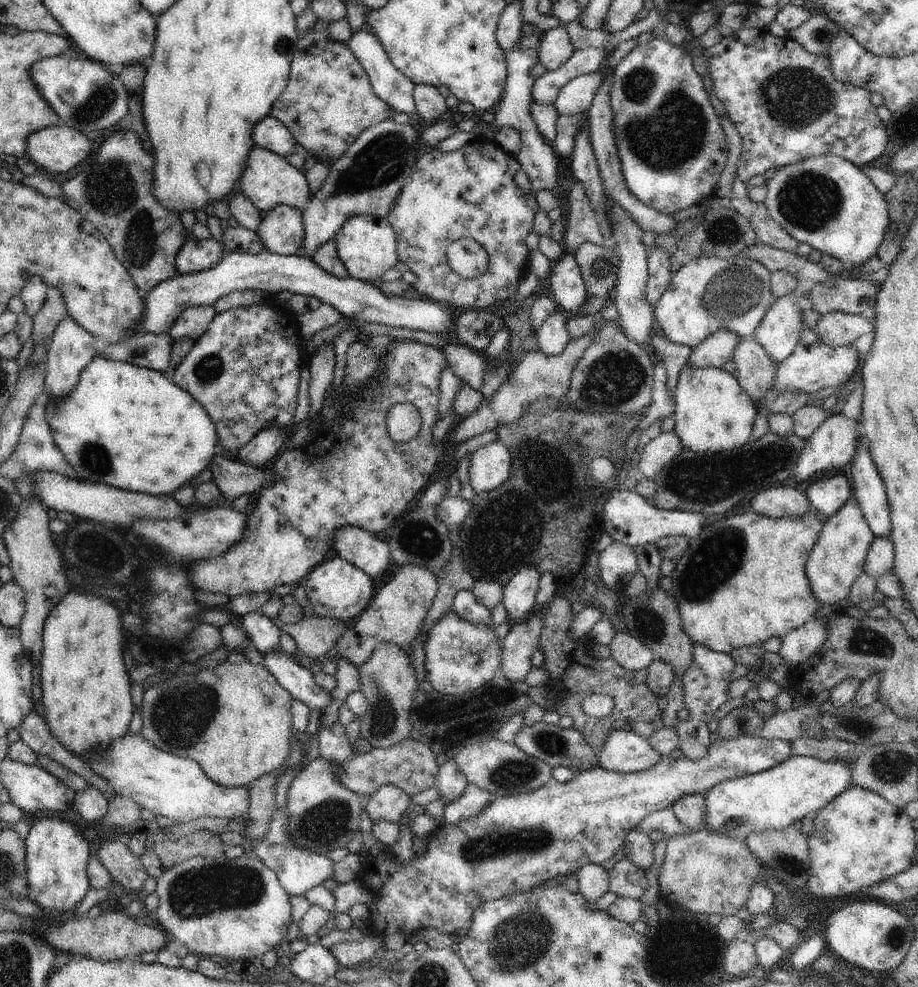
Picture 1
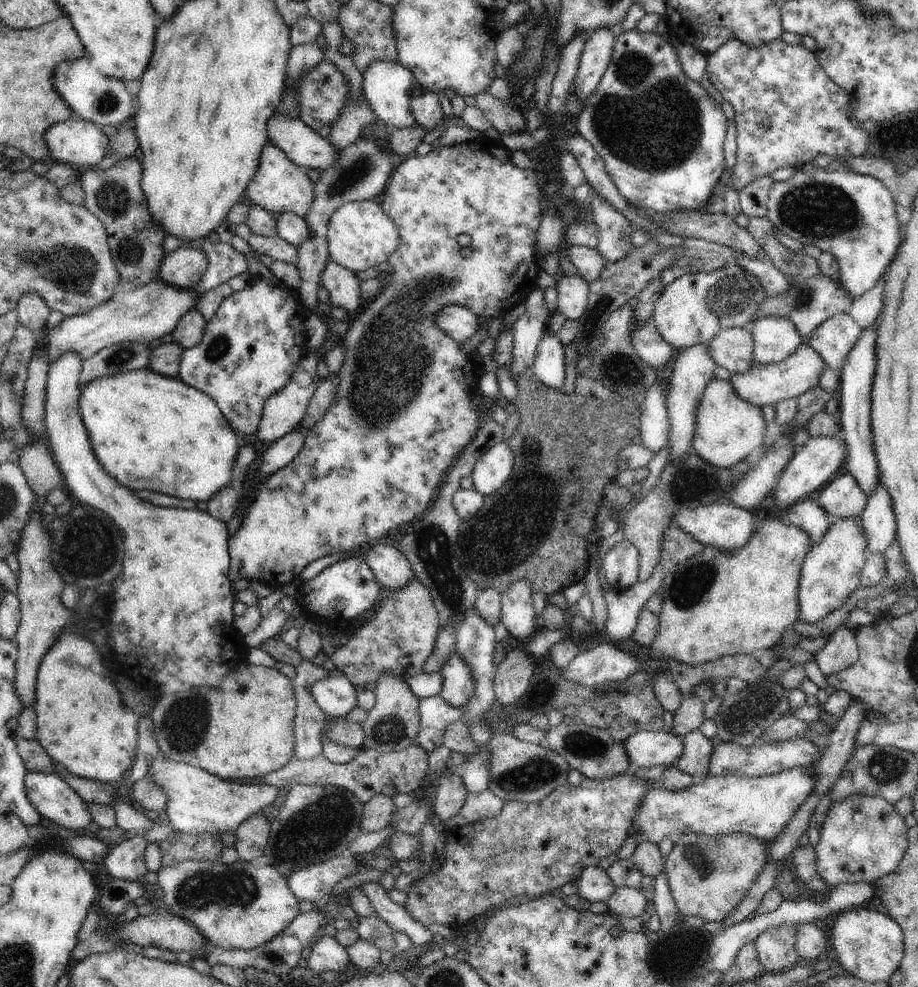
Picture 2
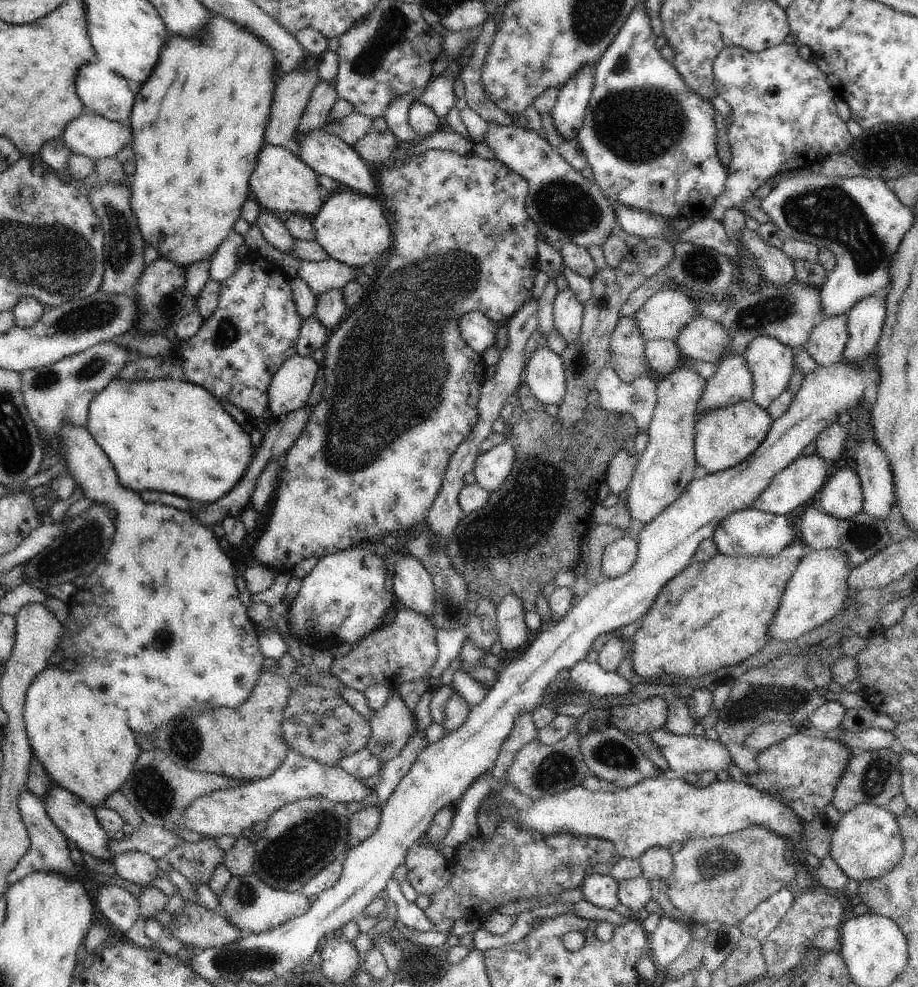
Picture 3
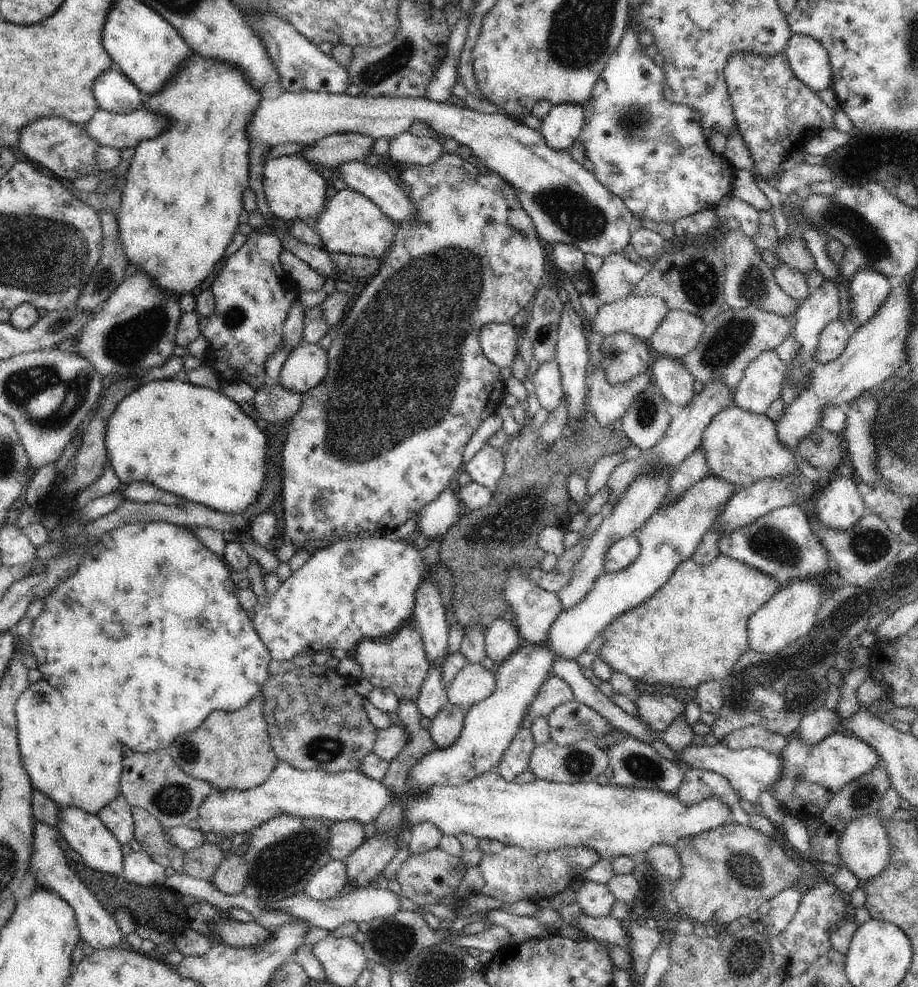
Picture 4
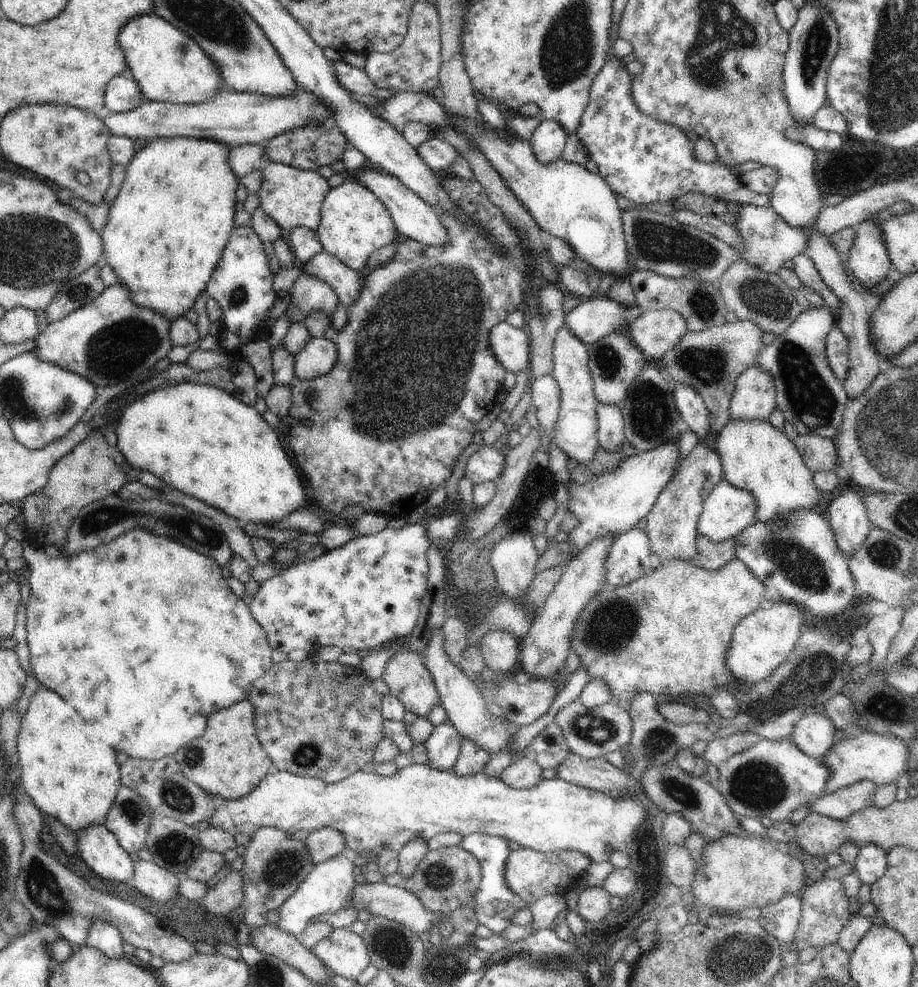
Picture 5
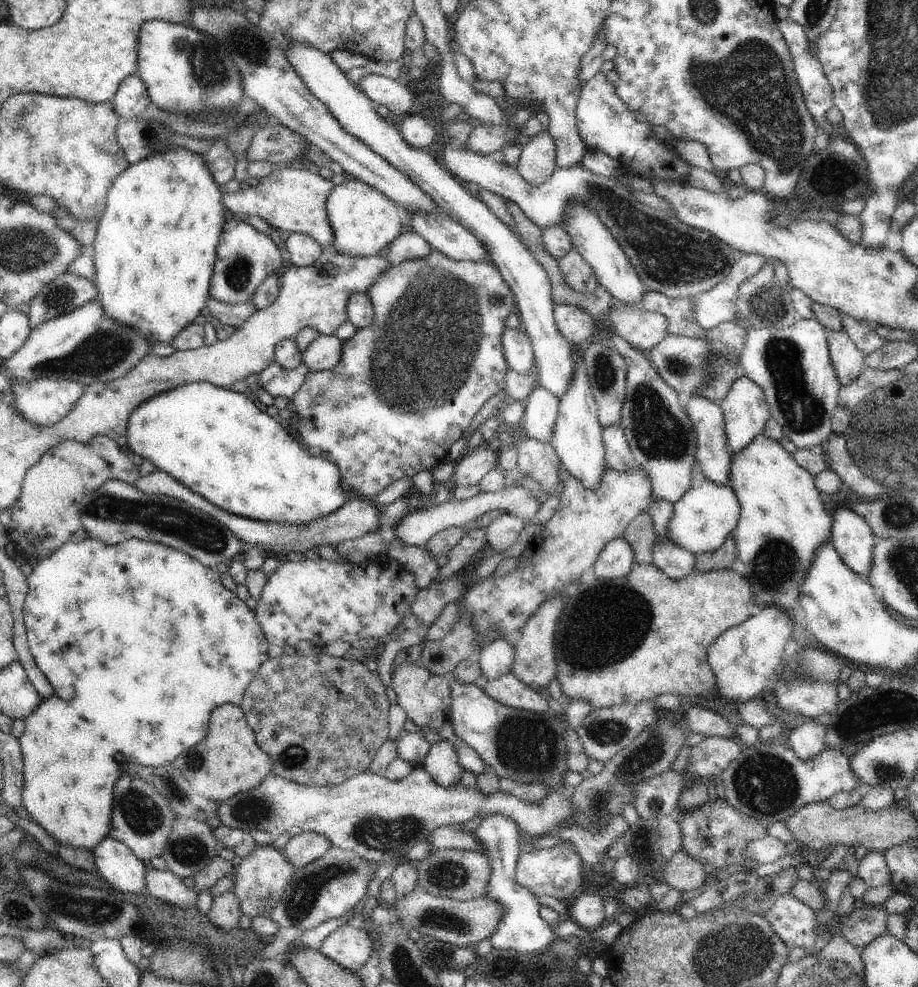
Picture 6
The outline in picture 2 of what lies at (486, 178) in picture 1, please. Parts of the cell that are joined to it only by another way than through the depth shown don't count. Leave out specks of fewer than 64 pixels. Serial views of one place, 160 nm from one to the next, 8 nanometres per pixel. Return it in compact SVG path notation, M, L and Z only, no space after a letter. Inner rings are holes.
M482 139L445 147L433 147L426 155L411 155L399 162L379 200L386 216L394 221L399 230L399 245L387 260L393 266L393 272L390 274L391 280L384 287L384 292L370 303L370 306L362 312L347 332L343 341L347 346L347 355L341 368L342 380L333 405L322 420L319 420L307 432L304 446L298 456L278 472L261 479L262 484L258 486L254 504L246 511L238 531L229 538L227 576L232 584L236 580L246 578L246 580L260 582L273 589L289 582L297 582L300 573L310 562L328 556L328 554L363 551L370 546L372 540L426 513L426 506L435 500L455 459L477 435L482 418L480 409L472 408L470 405L471 394L474 394L476 389L479 390L478 382L482 376L482 365L476 364L472 360L473 356L462 352L457 341L436 327L433 323L433 316L442 307L457 304L465 306L478 317L492 319L502 316L520 302L524 302L525 298L537 288L538 273L542 265L537 261L534 244L544 213L544 196L540 183L540 179L533 170L516 167L508 160L500 160L498 156L490 155L487 151L487 143L484 143ZM364 424L370 424L376 432L358 432L358 430L364 430Z

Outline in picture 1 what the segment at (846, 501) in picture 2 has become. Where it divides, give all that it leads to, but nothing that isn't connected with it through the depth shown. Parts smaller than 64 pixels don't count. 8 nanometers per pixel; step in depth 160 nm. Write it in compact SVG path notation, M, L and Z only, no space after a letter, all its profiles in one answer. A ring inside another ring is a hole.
M834 474L829 477L822 477L815 483L810 483L805 490L806 498L812 507L831 517L848 500L853 493L853 487L845 476Z

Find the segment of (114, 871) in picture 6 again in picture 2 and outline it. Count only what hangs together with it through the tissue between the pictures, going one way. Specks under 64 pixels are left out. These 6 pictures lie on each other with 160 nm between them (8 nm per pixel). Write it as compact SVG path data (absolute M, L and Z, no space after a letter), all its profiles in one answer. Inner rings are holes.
M27 770L24 784L30 804L41 816L64 828L87 832L92 821L87 804L61 775Z

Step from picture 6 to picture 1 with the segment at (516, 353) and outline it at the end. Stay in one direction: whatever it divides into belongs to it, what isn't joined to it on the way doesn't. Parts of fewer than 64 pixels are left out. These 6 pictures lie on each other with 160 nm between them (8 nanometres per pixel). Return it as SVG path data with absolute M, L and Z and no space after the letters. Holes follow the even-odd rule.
M262 251L258 254L225 254L214 268L191 275L180 275L157 284L144 295L146 312L143 321L134 330L135 334L168 333L171 324L182 309L191 306L213 305L222 295L240 289L262 290L262 292L291 292L294 295L316 297L330 304L344 317L356 319L360 324L377 322L388 326L413 328L426 332L448 334L450 325L455 325L456 310L442 309L438 302L422 297L386 296L375 286L352 277L338 278L320 268L310 257L284 256Z

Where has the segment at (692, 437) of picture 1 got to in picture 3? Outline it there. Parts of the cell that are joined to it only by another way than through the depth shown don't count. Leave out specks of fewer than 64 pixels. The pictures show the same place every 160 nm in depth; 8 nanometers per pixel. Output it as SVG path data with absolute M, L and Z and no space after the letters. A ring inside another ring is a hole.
M753 400L704 411L697 416L694 425L695 461L705 472L717 473L734 468L762 444L772 423L769 412Z

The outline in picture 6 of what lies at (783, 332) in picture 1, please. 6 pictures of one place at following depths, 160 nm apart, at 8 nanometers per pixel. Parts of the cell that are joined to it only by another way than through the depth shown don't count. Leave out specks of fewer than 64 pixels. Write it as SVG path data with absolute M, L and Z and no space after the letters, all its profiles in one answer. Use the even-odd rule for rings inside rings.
M744 374L732 383L720 405L726 436L734 453L762 433L771 417L764 391Z

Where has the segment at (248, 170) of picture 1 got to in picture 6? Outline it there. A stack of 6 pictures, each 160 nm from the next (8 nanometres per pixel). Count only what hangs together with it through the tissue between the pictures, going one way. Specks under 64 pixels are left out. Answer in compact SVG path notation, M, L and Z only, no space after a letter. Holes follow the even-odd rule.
M276 166L255 187L248 186L234 194L229 194L225 185L221 185L223 203L230 217L245 218L260 217L278 231L289 233L304 233L311 236L323 248L330 247L334 240L332 227L326 214L326 201L335 187L331 180L322 178L318 172L304 168Z

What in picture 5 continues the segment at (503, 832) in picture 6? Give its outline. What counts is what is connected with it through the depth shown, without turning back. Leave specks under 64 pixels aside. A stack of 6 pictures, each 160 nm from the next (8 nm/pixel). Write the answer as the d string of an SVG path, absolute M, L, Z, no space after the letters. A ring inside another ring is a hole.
M466 835L458 845L464 850L470 851L480 863L481 866L481 883L478 892L475 894L476 906L475 915L477 916L479 924L487 926L492 934L500 934L504 929L508 928L511 923L510 919L514 912L520 908L528 907L525 900L521 896L514 894L505 881L505 864L508 856L510 856L510 849L508 847L508 840L502 837L493 837L492 835Z

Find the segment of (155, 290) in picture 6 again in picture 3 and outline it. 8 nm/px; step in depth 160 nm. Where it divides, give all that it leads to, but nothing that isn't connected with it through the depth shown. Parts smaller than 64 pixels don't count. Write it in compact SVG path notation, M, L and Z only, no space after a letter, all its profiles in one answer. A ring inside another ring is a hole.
M210 14L206 28L198 34L210 34L214 44L196 42L184 36L170 36L164 44L158 64L136 96L132 110L136 174L130 184L130 204L141 235L148 245L160 251L161 258L173 260L186 270L193 262L206 260L226 240L228 232L240 220L242 205L252 195L249 178L254 172L264 132L270 122L277 85L277 64L273 48L244 26Z

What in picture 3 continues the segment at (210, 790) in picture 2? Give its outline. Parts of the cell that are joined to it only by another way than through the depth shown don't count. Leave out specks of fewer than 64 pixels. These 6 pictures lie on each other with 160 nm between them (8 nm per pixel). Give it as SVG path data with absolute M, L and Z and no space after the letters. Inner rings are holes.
M289 750L282 764L276 769L274 774L271 774L265 779L256 780L248 784L234 787L233 789L220 789L208 794L197 796L186 808L179 820L179 826L189 828L201 835L220 838L221 836L232 836L235 839L240 837L246 828L257 828L260 821L267 821L282 805L302 800L308 797L325 796L334 800L334 802L342 801L351 803L358 801L359 803L368 805L375 803L375 792L369 788L355 776L348 774L340 767L329 767L328 765L319 763L318 760L312 757L302 756L297 750Z

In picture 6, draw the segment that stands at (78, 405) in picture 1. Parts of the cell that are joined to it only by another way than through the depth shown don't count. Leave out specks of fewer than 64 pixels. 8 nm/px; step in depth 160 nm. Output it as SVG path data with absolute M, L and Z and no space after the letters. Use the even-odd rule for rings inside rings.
M206 381L183 384L154 396L136 408L130 415L125 435L134 454L149 460L158 470L167 472L224 512L250 520L291 525L309 523L312 518L333 513L350 496L338 482L341 476L336 464L324 458L310 458L248 392L237 393Z

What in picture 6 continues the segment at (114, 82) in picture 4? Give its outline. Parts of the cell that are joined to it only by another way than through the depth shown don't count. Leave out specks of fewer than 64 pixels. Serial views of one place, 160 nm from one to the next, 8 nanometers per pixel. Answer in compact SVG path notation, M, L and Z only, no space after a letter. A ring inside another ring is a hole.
M131 74L119 84L112 102L120 118L133 119L140 114L145 114L151 98L144 81L137 74Z

